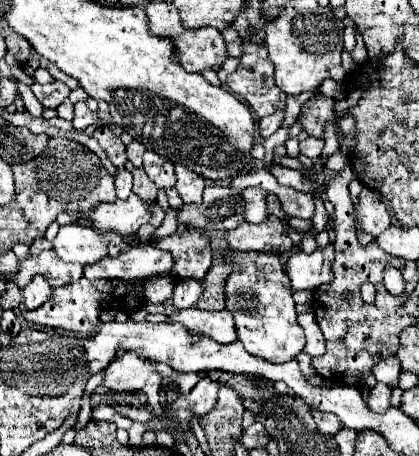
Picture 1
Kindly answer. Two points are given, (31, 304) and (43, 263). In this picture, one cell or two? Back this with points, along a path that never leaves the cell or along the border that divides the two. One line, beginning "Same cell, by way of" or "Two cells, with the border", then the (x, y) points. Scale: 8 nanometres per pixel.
Two cells, with the border (40, 276), (44, 276), (44, 278), (48, 280), (50, 286), (52, 286), (53, 289)

